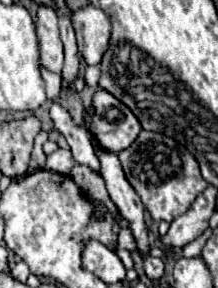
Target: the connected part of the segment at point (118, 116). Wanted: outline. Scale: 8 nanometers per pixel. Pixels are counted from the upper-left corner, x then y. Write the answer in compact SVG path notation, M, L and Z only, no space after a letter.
M107 90L95 92L93 110L95 114L91 116L91 132L101 148L119 152L131 146L131 142L139 136L141 126L135 114L131 114L131 110L113 94L107 94Z

